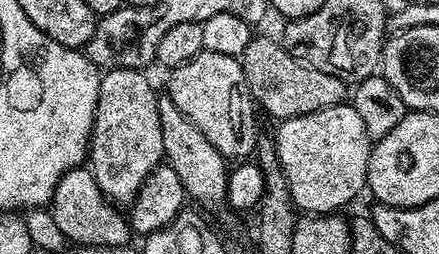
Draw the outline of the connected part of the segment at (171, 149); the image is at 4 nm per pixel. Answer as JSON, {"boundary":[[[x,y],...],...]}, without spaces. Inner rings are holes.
{"boundary":[[[167,96],[158,97],[157,107],[159,108],[159,128],[163,132],[164,161],[183,180],[183,188],[190,199],[202,202],[205,206],[222,205],[226,201],[226,186],[229,175],[227,173],[227,159],[175,108],[175,104]]]}

